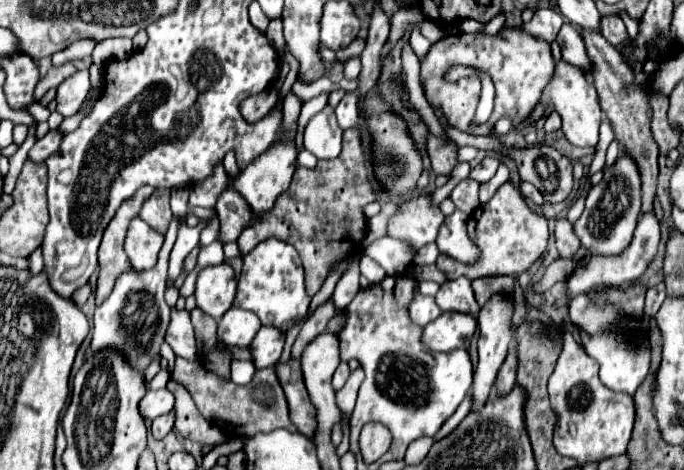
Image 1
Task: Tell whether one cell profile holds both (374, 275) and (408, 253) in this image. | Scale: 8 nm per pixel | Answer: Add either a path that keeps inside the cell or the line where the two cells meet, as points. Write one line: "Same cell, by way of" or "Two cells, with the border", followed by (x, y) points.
Two cells, with the border (360, 257), (367, 255), (377, 261), (383, 267), (387, 276)

